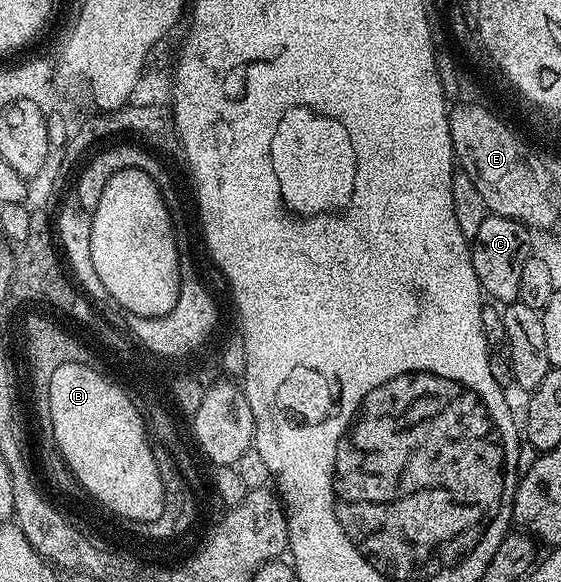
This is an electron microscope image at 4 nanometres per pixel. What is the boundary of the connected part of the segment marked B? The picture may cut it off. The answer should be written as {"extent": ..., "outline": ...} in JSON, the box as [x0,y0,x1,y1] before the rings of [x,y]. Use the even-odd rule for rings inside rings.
{"extent":[50,365,164,522],"outline":[[[62,365],[52,376],[50,408],[57,452],[87,494],[126,519],[149,522],[160,518],[164,486],[153,457],[152,440],[126,388],[87,365]]]}

